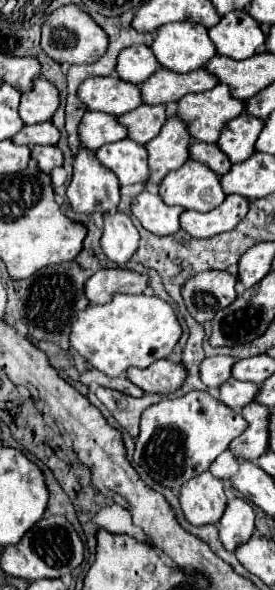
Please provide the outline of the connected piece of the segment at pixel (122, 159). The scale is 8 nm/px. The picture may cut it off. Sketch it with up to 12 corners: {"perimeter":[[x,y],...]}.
{"perimeter":[[129,138],[101,146],[97,160],[121,186],[149,178],[147,150]]}

